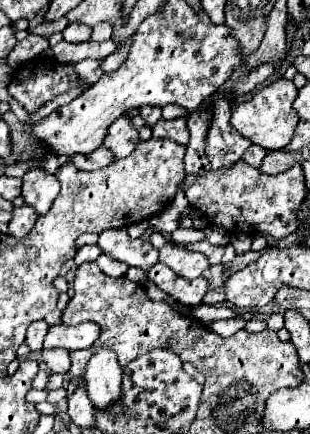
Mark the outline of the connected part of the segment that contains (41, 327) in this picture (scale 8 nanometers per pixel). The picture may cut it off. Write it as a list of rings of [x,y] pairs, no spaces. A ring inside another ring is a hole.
[[[35,321],[29,331],[27,331],[27,345],[33,349],[33,351],[41,351],[43,349],[43,339],[47,335],[47,329],[49,325],[45,321]]]

